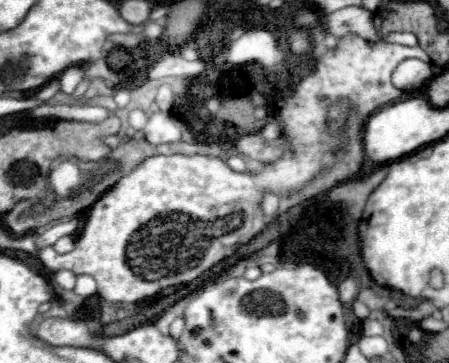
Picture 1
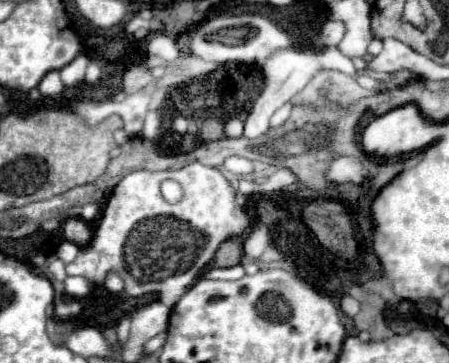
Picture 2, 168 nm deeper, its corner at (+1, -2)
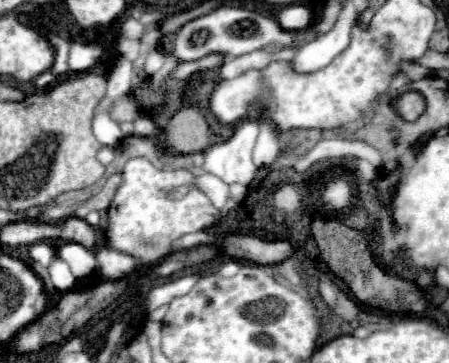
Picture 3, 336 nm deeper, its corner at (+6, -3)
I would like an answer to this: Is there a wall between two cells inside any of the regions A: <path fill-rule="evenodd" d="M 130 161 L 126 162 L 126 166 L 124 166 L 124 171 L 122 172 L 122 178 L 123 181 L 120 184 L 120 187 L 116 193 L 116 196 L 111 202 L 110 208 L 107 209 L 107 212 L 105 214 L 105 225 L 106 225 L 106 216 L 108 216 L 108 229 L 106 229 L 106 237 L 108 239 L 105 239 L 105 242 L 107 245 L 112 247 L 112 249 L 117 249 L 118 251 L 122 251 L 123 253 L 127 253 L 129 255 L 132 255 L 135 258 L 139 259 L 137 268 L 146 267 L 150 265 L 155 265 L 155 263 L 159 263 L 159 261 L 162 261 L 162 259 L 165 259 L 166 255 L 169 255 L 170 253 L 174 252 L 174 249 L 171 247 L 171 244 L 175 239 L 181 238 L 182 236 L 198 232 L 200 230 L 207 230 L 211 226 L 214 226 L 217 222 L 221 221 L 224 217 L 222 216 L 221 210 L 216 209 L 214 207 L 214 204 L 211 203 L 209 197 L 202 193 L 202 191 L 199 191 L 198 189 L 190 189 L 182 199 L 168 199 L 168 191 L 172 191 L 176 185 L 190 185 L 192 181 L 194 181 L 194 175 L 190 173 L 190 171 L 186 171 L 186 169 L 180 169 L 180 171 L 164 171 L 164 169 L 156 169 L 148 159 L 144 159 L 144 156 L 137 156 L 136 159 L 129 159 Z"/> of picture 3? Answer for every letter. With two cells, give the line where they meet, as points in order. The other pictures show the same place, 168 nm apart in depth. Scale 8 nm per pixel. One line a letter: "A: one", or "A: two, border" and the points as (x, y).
A: one

